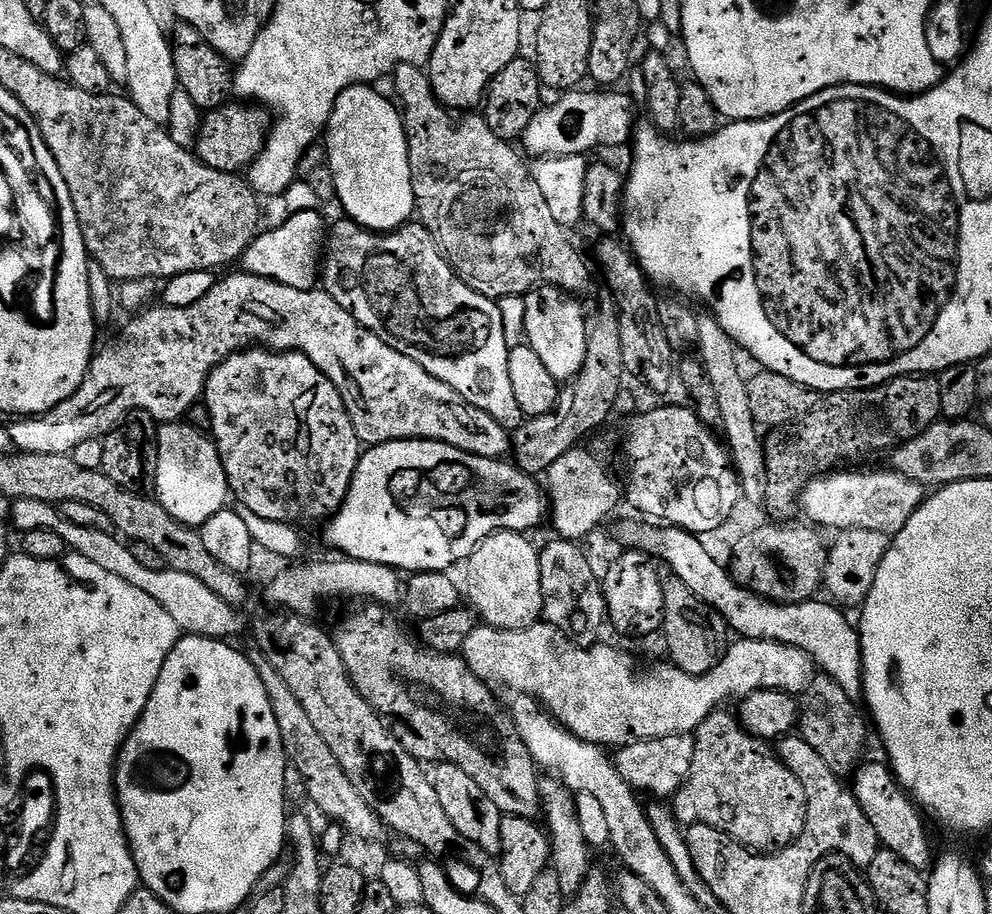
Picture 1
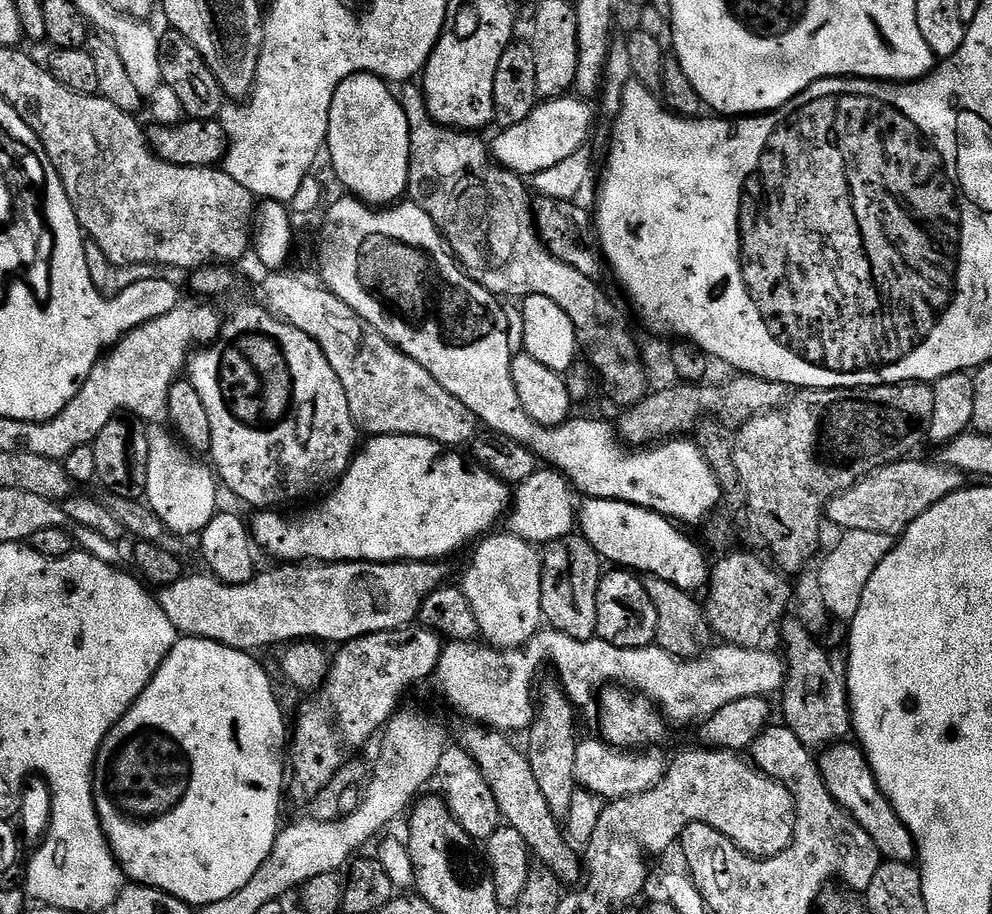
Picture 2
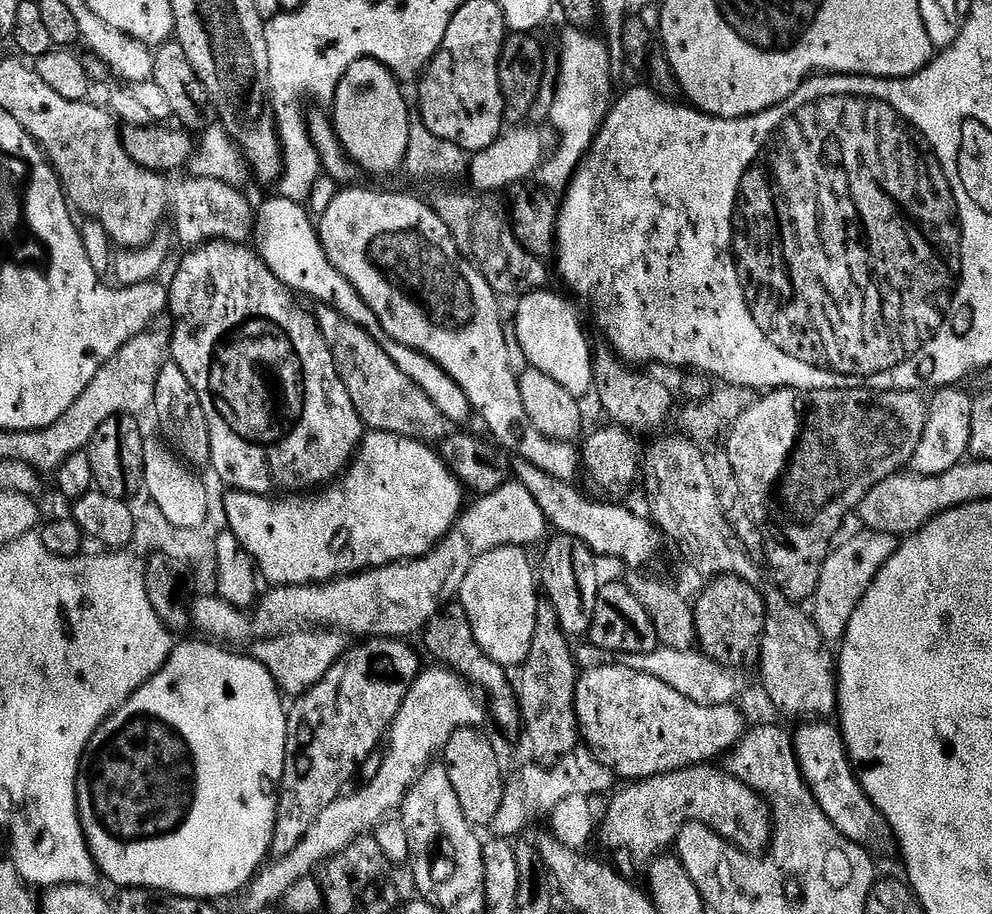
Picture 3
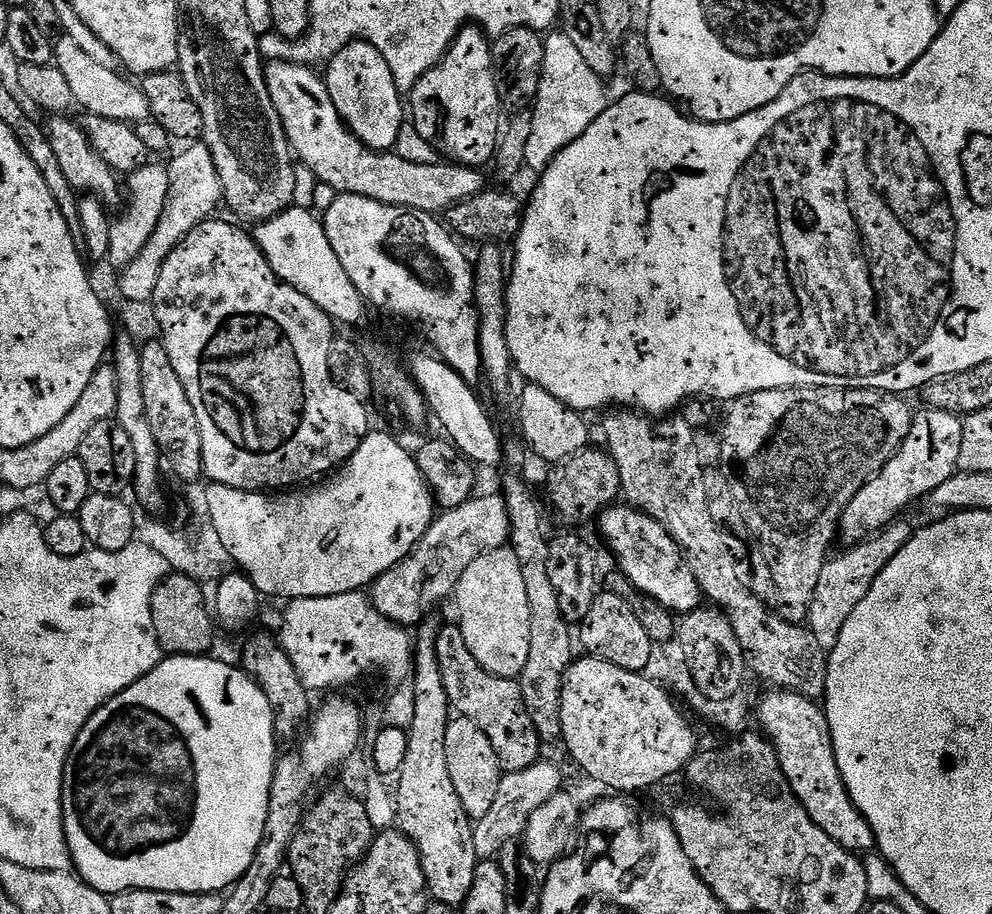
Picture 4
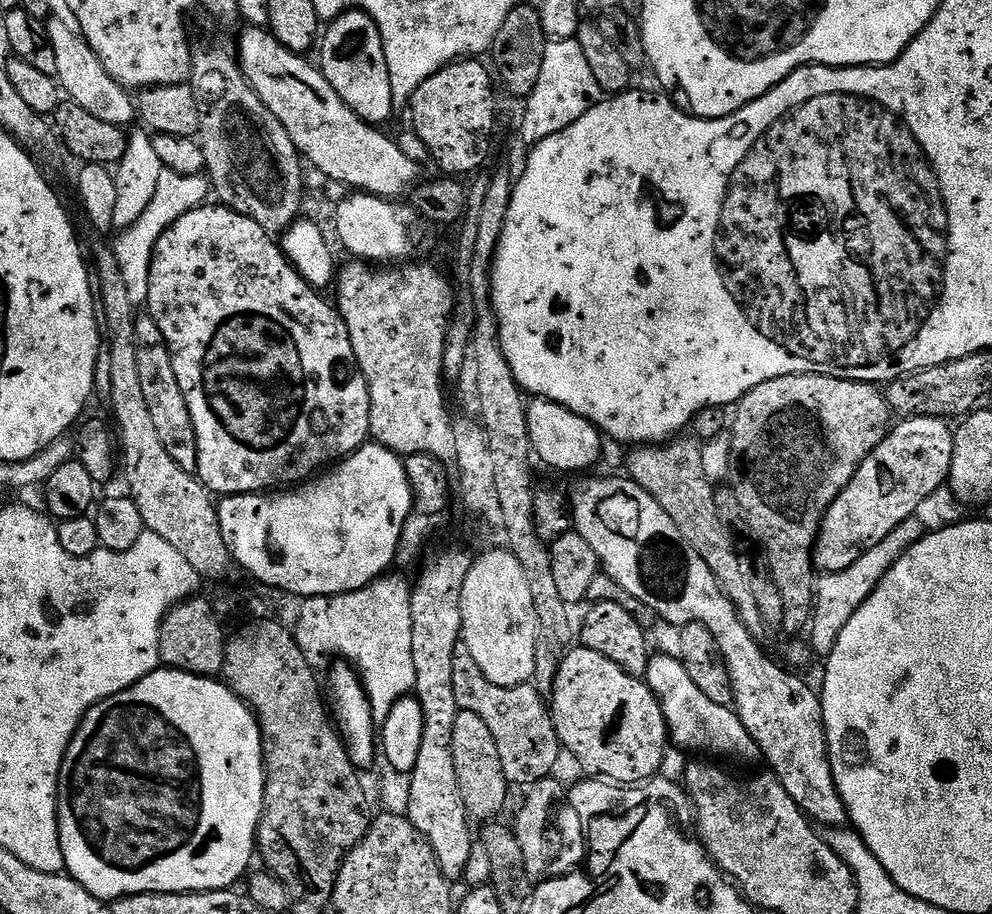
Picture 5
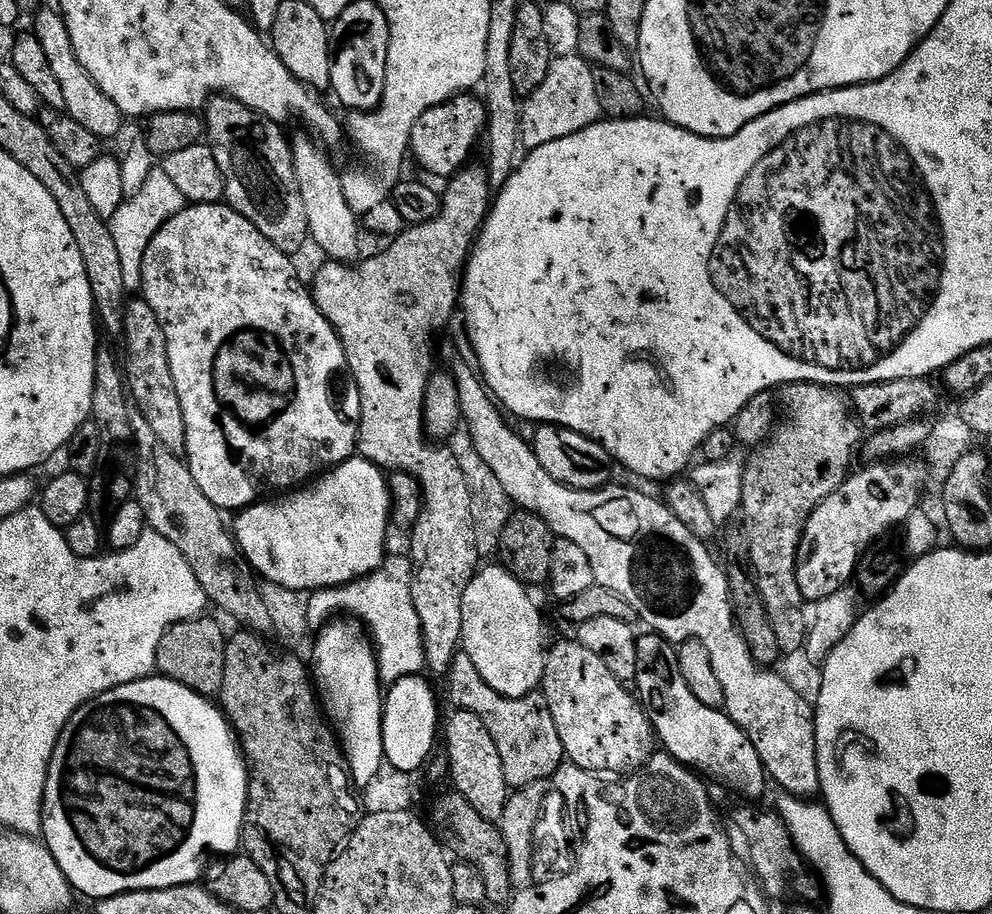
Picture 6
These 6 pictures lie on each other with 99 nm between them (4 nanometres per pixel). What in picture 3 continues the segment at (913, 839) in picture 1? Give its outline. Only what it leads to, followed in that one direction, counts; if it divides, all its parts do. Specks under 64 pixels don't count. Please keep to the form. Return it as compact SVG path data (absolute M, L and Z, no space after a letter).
M804 722L800 729L795 729L794 743L796 757L808 787L812 789L822 814L834 822L834 826L858 846L871 852L873 857L888 856L897 851L898 845L892 828L886 818L870 802L866 790L862 790L860 780L848 759L848 747L844 745L844 734L832 722Z

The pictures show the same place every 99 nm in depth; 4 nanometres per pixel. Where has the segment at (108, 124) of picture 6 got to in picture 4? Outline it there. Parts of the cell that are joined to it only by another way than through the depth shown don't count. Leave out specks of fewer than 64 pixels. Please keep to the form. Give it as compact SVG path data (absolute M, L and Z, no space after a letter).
M64 34L59 39L55 41L55 67L59 68L62 74L66 74L66 82L70 82L70 90L74 90L76 104L84 107L85 113L111 120L122 120L133 126L141 121L147 121L153 115L151 102L143 87L136 85L135 88L130 81L119 76L121 73L117 69L94 62L94 58L90 58L90 54L86 54L86 50L82 50L82 46L74 42L74 38Z

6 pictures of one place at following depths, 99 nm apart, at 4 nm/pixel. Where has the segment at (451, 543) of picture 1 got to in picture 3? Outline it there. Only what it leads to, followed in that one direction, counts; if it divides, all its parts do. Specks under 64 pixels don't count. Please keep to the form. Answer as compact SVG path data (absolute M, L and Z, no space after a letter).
M369 431L342 479L324 490L329 492L273 498L228 490L225 494L227 531L242 542L252 555L259 575L272 586L327 584L330 580L367 572L369 568L384 568L400 560L425 556L450 531L466 504L466 492L460 481L444 465L439 451L432 449L431 452L428 448L431 447L423 440Z

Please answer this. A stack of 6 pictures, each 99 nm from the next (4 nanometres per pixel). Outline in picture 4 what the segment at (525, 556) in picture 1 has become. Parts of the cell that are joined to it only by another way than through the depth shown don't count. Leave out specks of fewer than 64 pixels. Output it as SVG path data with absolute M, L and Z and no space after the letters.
M511 547L482 554L482 558L475 560L460 579L455 595L460 596L458 627L474 658L495 676L523 677L530 662L532 607L524 571Z

